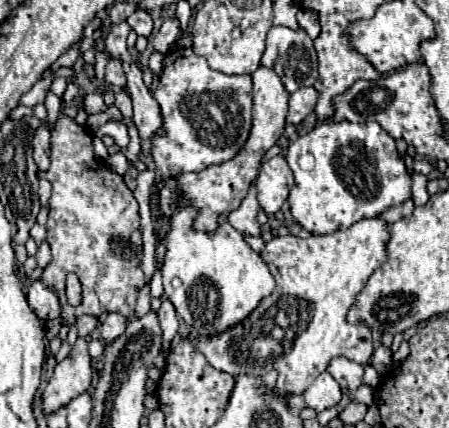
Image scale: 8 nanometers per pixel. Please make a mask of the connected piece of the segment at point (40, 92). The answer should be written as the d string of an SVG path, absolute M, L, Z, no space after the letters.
M50 71L50 75L46 75L42 81L38 81L38 85L34 85L26 95L22 95L20 99L20 105L26 105L26 107L34 107L38 103L44 103L46 99L46 93L50 89L50 81L54 79L56 71Z

